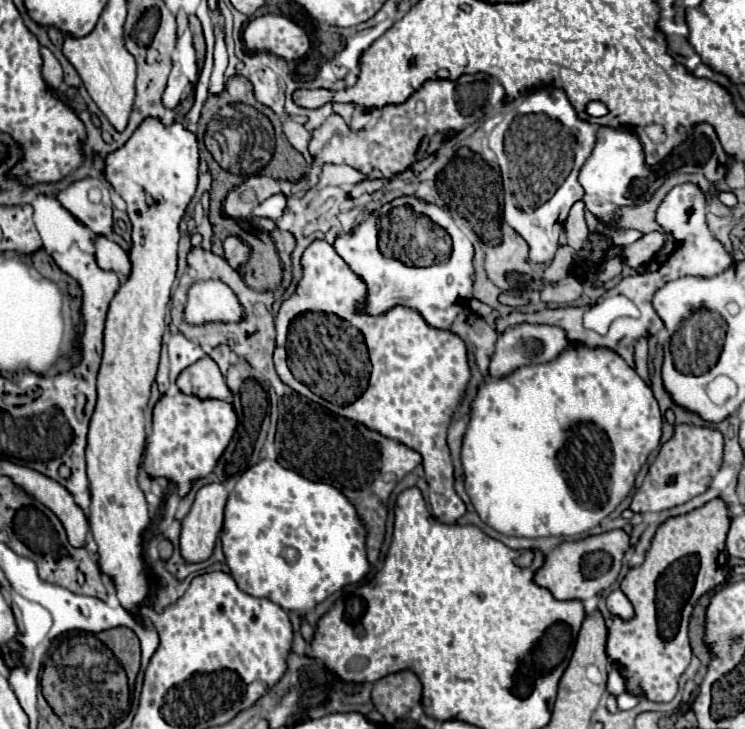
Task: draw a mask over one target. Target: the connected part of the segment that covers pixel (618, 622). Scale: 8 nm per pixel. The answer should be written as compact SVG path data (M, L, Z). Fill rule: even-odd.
M713 499L707 505L693 509L691 513L667 519L655 533L649 551L645 553L645 561L639 567L629 569L629 573L621 581L621 591L631 601L635 615L633 619L615 617L609 627L607 637L607 655L613 663L619 665L619 673L625 679L625 691L637 697L645 697L653 703L669 703L679 685L679 677L691 663L691 647L687 637L691 611L701 595L719 587L727 581L729 565L725 557L725 535L729 531L729 511L721 499Z

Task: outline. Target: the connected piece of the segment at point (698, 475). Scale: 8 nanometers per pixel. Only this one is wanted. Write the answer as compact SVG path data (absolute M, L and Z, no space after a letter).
M677 425L675 435L661 445L661 451L647 471L643 485L635 491L629 509L633 513L665 511L687 503L695 495L701 495L711 479L717 475L723 461L723 437L717 429Z

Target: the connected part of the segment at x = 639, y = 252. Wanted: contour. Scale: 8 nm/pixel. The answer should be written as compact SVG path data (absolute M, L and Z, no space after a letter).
M653 231L653 233L647 233L643 235L639 241L635 241L633 245L627 245L625 247L625 261L627 265L631 267L639 267L647 261L651 261L663 247L665 243L665 235L659 231Z

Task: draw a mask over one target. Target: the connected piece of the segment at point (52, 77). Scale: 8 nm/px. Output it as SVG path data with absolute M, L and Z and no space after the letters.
M41 47L40 53L43 59L42 75L43 79L47 81L49 87L57 89L57 85L63 81L63 69L59 65L59 61L55 59L55 55L47 49L47 47Z

